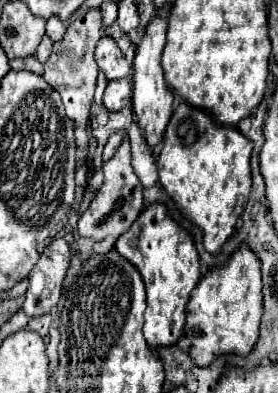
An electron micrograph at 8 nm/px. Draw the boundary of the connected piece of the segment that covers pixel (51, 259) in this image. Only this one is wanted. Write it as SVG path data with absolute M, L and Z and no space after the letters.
M64 238L52 240L50 246L42 252L38 264L28 276L28 290L24 302L24 312L28 316L42 316L56 308L70 258L72 254Z

